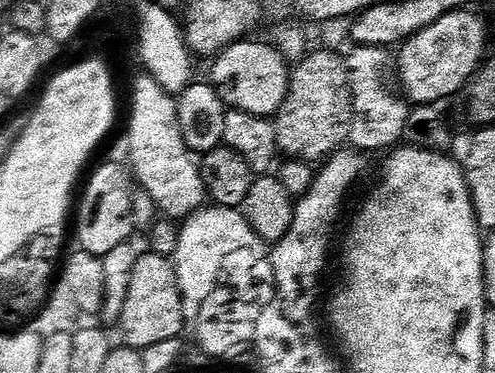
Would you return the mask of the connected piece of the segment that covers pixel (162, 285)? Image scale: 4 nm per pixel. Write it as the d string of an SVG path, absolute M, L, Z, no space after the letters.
M151 251L139 255L138 261L132 266L132 282L128 285L128 296L124 301L124 314L120 321L121 343L127 348L141 350L156 342L179 339L185 326L182 295L173 263L167 257Z

